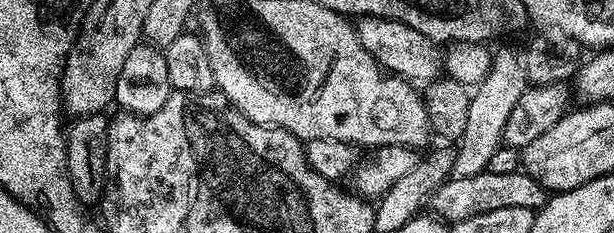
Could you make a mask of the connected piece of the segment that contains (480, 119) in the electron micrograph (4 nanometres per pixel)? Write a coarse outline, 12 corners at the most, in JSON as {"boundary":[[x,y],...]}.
{"boundary":[[498,50],[476,87],[451,176],[482,174],[528,89],[522,51]]}

